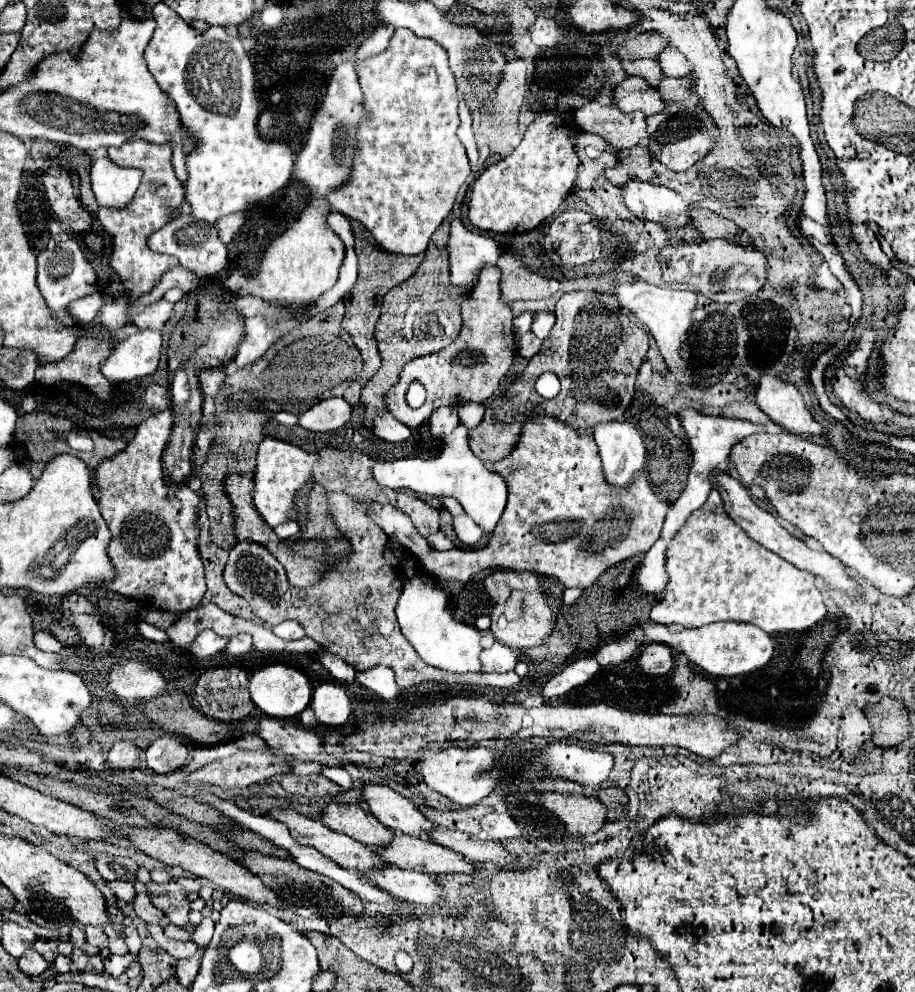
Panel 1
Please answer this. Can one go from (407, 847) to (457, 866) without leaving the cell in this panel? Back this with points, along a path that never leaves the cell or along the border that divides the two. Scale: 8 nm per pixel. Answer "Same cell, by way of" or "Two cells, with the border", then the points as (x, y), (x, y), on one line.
Same cell, by way of (433, 853)

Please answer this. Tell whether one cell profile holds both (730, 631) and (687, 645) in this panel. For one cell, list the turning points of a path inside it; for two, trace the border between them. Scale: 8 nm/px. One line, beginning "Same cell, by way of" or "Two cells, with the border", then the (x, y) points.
Same cell, by way of (708, 644)

